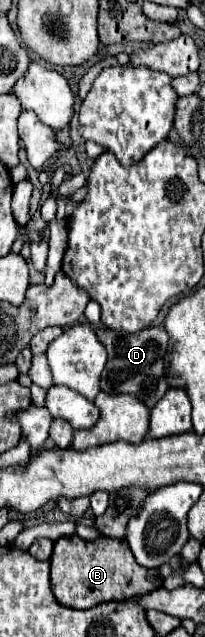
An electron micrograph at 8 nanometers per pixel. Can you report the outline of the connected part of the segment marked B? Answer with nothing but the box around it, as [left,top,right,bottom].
[51,535,163,609]

